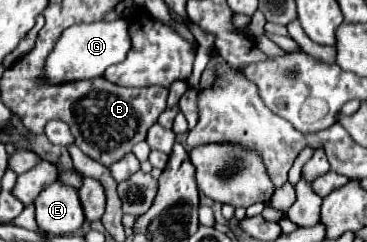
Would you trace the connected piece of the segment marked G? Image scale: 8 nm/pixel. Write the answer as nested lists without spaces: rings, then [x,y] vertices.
[[[126,19],[72,25],[58,39],[54,51],[50,53],[50,57],[46,61],[44,73],[50,79],[50,83],[92,79],[92,77],[102,75],[110,65],[122,63],[126,59],[126,53],[130,51],[130,45],[132,45],[132,41],[130,41],[130,31],[128,31]]]

